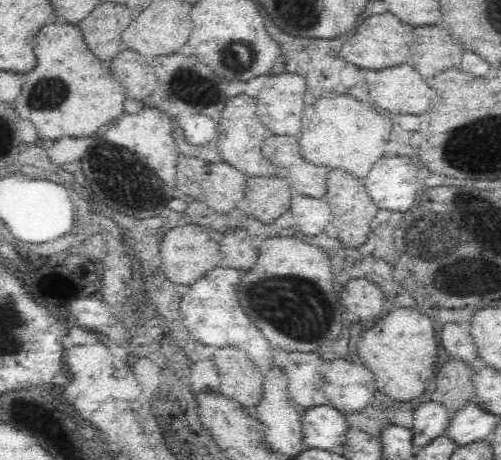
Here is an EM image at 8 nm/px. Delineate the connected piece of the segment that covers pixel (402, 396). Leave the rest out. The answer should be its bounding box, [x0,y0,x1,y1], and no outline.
[357,306,438,402]

